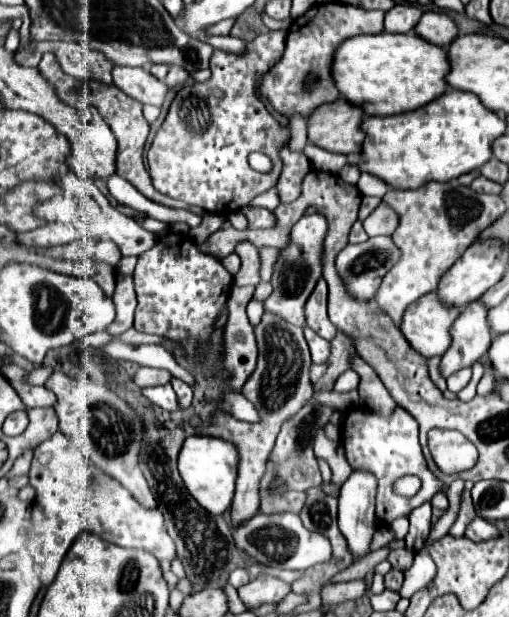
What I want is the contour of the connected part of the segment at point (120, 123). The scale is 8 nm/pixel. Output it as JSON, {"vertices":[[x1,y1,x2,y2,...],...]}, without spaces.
{"vertices":[[103,84,103,104,93,104,111,124,111,132,115,134,117,138,117,156,115,156,115,172,129,180,145,198,149,198,151,202,157,202,157,204,163,204,163,206,169,206,169,208,183,208,183,210,189,210,189,206,185,202,177,202,169,196,163,196,159,194,153,186,151,186,151,178,149,178,149,172,145,170,145,164,143,164,143,146,145,146,145,140,147,140,147,134,149,134,149,124,143,116,143,104,133,100,131,96,127,96,125,92,121,92,115,84]]}

